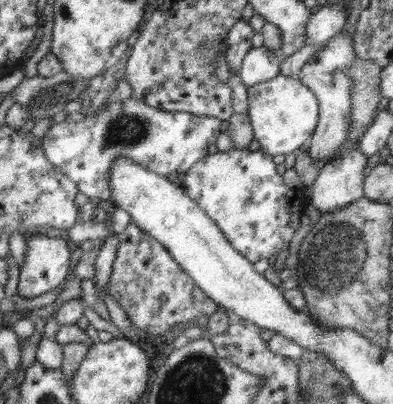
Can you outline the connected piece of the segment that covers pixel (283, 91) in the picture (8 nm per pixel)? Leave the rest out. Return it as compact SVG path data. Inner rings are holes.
M277 77L247 87L249 120L253 136L260 143L260 152L270 156L288 155L298 152L309 143L319 118L316 96L295 77Z

